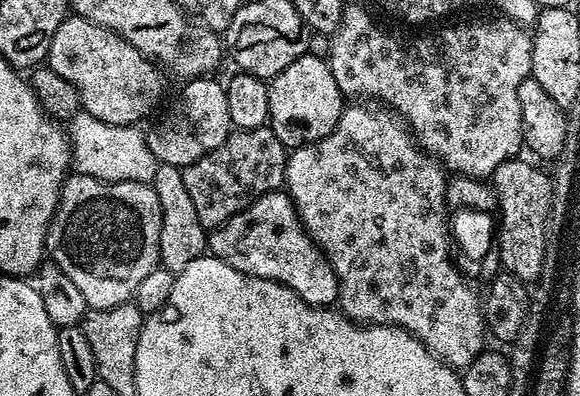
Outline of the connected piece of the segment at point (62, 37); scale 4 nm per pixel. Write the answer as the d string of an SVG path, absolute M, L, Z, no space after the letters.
M68 17L52 33L48 65L64 81L72 81L82 102L81 110L108 125L133 127L154 107L162 95L159 68L124 37L87 19Z

